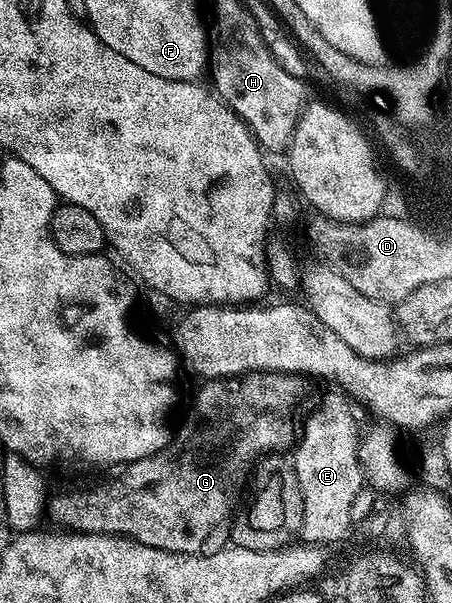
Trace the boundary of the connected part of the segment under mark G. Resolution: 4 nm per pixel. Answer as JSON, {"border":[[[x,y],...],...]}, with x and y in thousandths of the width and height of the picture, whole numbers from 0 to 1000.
{"border":[[[577,617],[575,620],[535,620],[522,627],[471,627],[447,635],[449,640],[431,653],[423,667],[423,682],[414,695],[396,706],[396,715],[385,715],[383,725],[372,731],[356,750],[347,750],[327,760],[314,760],[301,766],[279,768],[270,774],[265,793],[237,799],[223,806],[210,806],[204,813],[179,813],[153,819],[115,818],[104,829],[100,847],[102,864],[124,866],[128,877],[139,882],[164,882],[168,886],[259,886],[274,892],[290,892],[323,905],[336,905],[350,912],[378,912],[387,919],[469,919],[496,910],[513,897],[511,869],[520,864],[524,841],[533,833],[533,821],[551,799],[551,788],[573,761],[600,755],[615,755],[626,745],[642,741],[657,726],[657,693],[653,700],[653,672],[670,653],[673,629],[657,620],[606,620],[604,617]]]}

